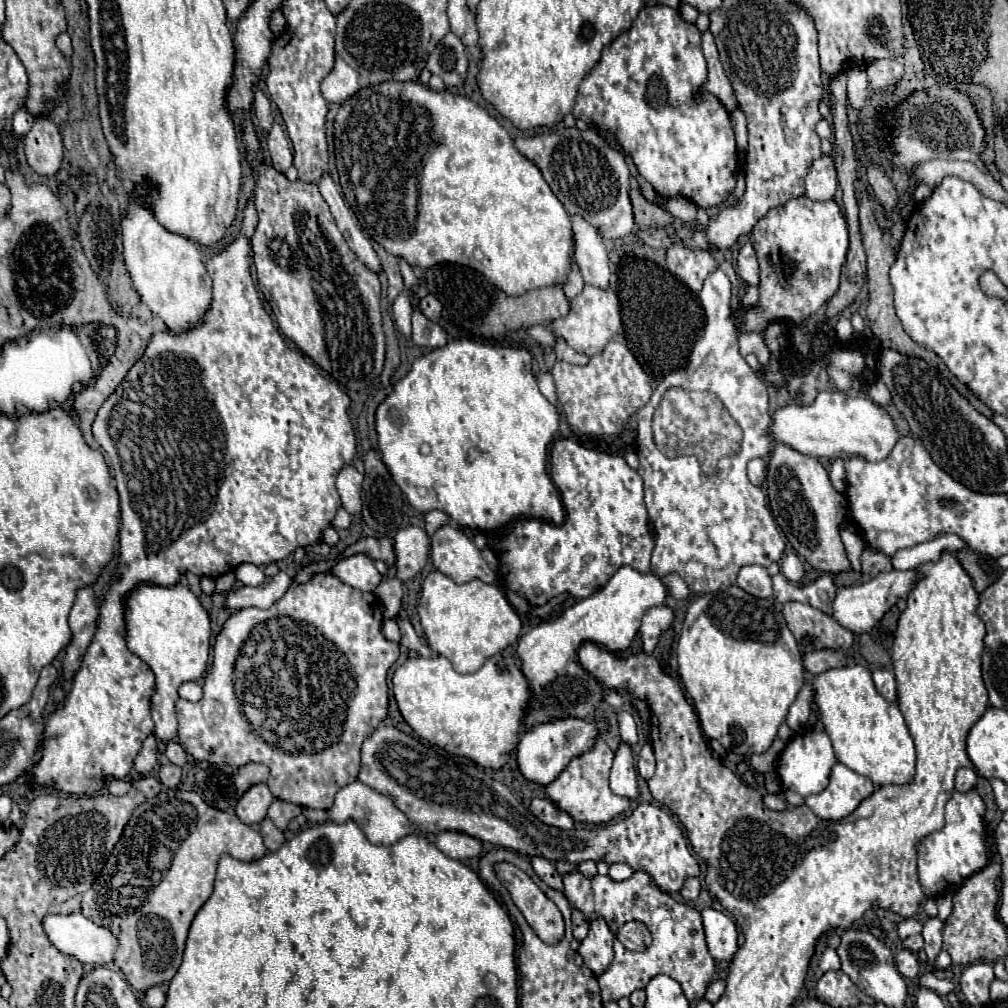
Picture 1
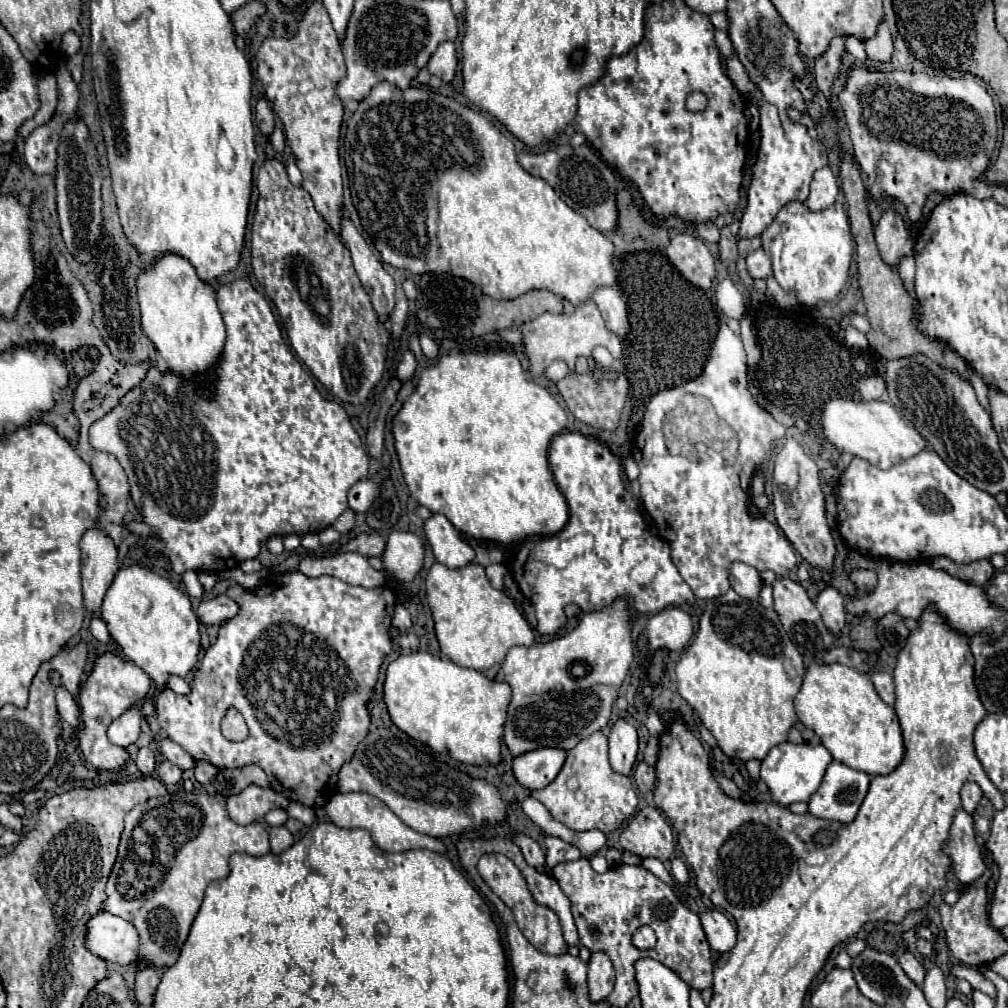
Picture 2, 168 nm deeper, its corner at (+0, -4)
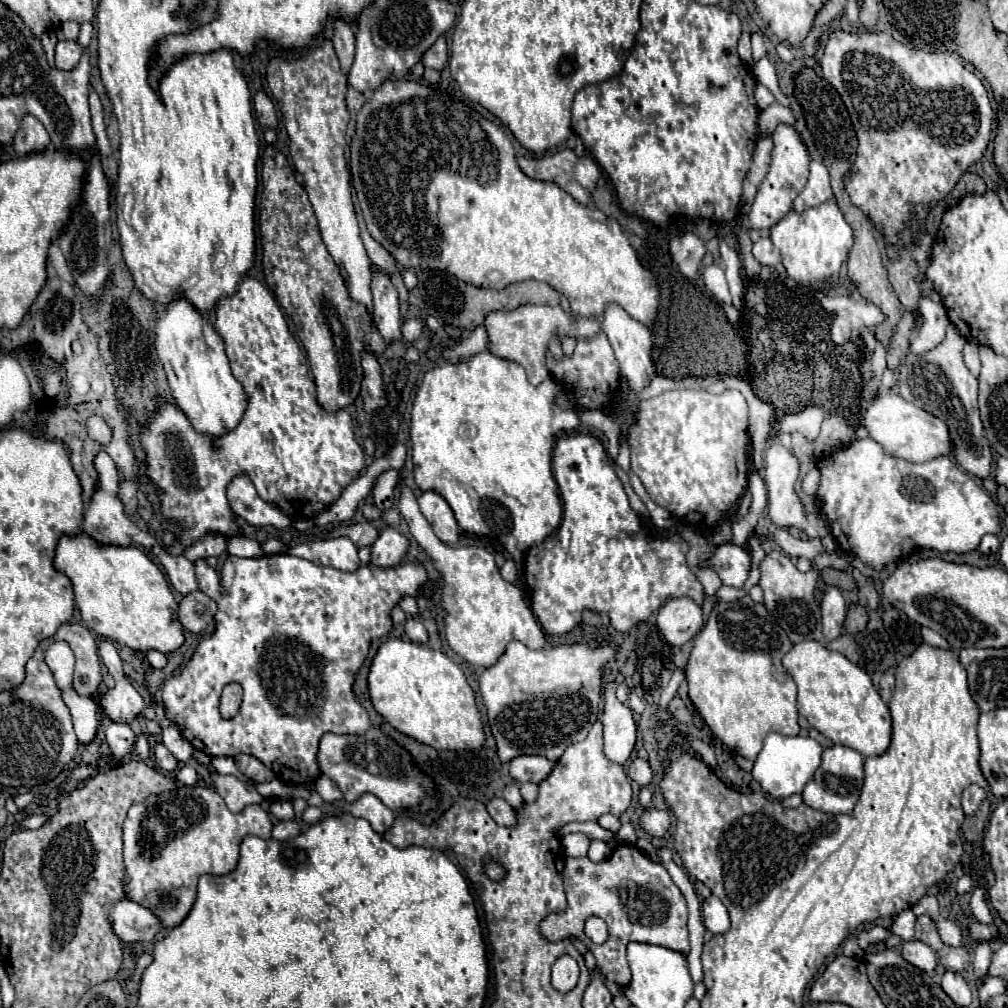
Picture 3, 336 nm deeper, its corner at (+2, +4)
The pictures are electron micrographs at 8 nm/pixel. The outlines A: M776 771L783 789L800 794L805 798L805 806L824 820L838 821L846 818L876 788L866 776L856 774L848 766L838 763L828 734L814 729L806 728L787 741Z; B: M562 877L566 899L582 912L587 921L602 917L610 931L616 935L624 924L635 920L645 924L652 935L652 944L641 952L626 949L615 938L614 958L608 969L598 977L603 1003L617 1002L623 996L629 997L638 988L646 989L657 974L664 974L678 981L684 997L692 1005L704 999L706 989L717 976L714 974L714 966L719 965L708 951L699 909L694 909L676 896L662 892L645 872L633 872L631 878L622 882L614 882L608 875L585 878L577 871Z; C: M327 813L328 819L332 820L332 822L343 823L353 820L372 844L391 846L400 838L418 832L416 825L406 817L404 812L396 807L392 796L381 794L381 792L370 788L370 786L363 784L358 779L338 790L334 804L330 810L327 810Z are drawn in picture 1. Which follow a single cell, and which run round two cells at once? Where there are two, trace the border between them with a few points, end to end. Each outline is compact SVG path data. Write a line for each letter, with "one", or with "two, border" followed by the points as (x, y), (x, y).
A: two, border (837, 763), (831, 768), (829, 781), (825, 788), (822, 791), (809, 795), (805, 799)
B: one
C: one

